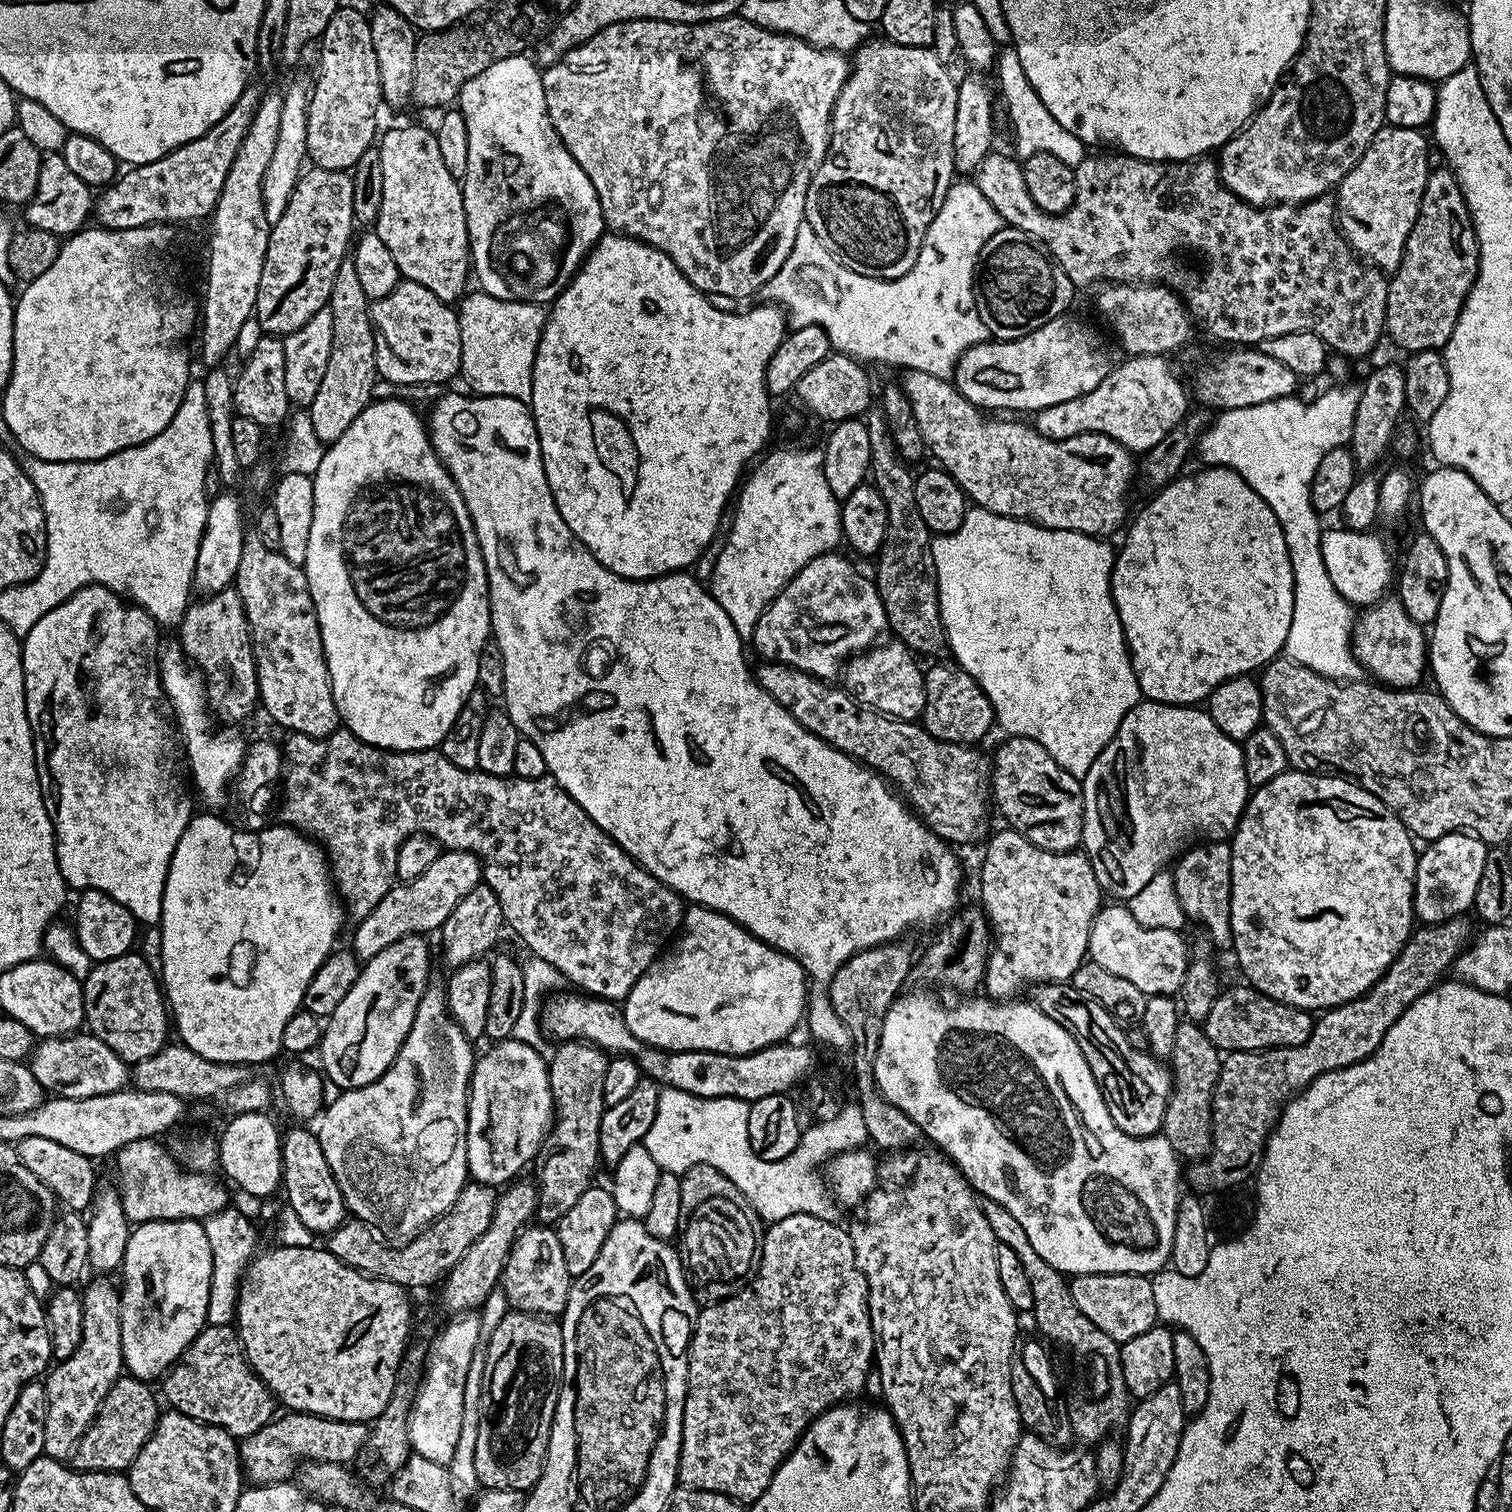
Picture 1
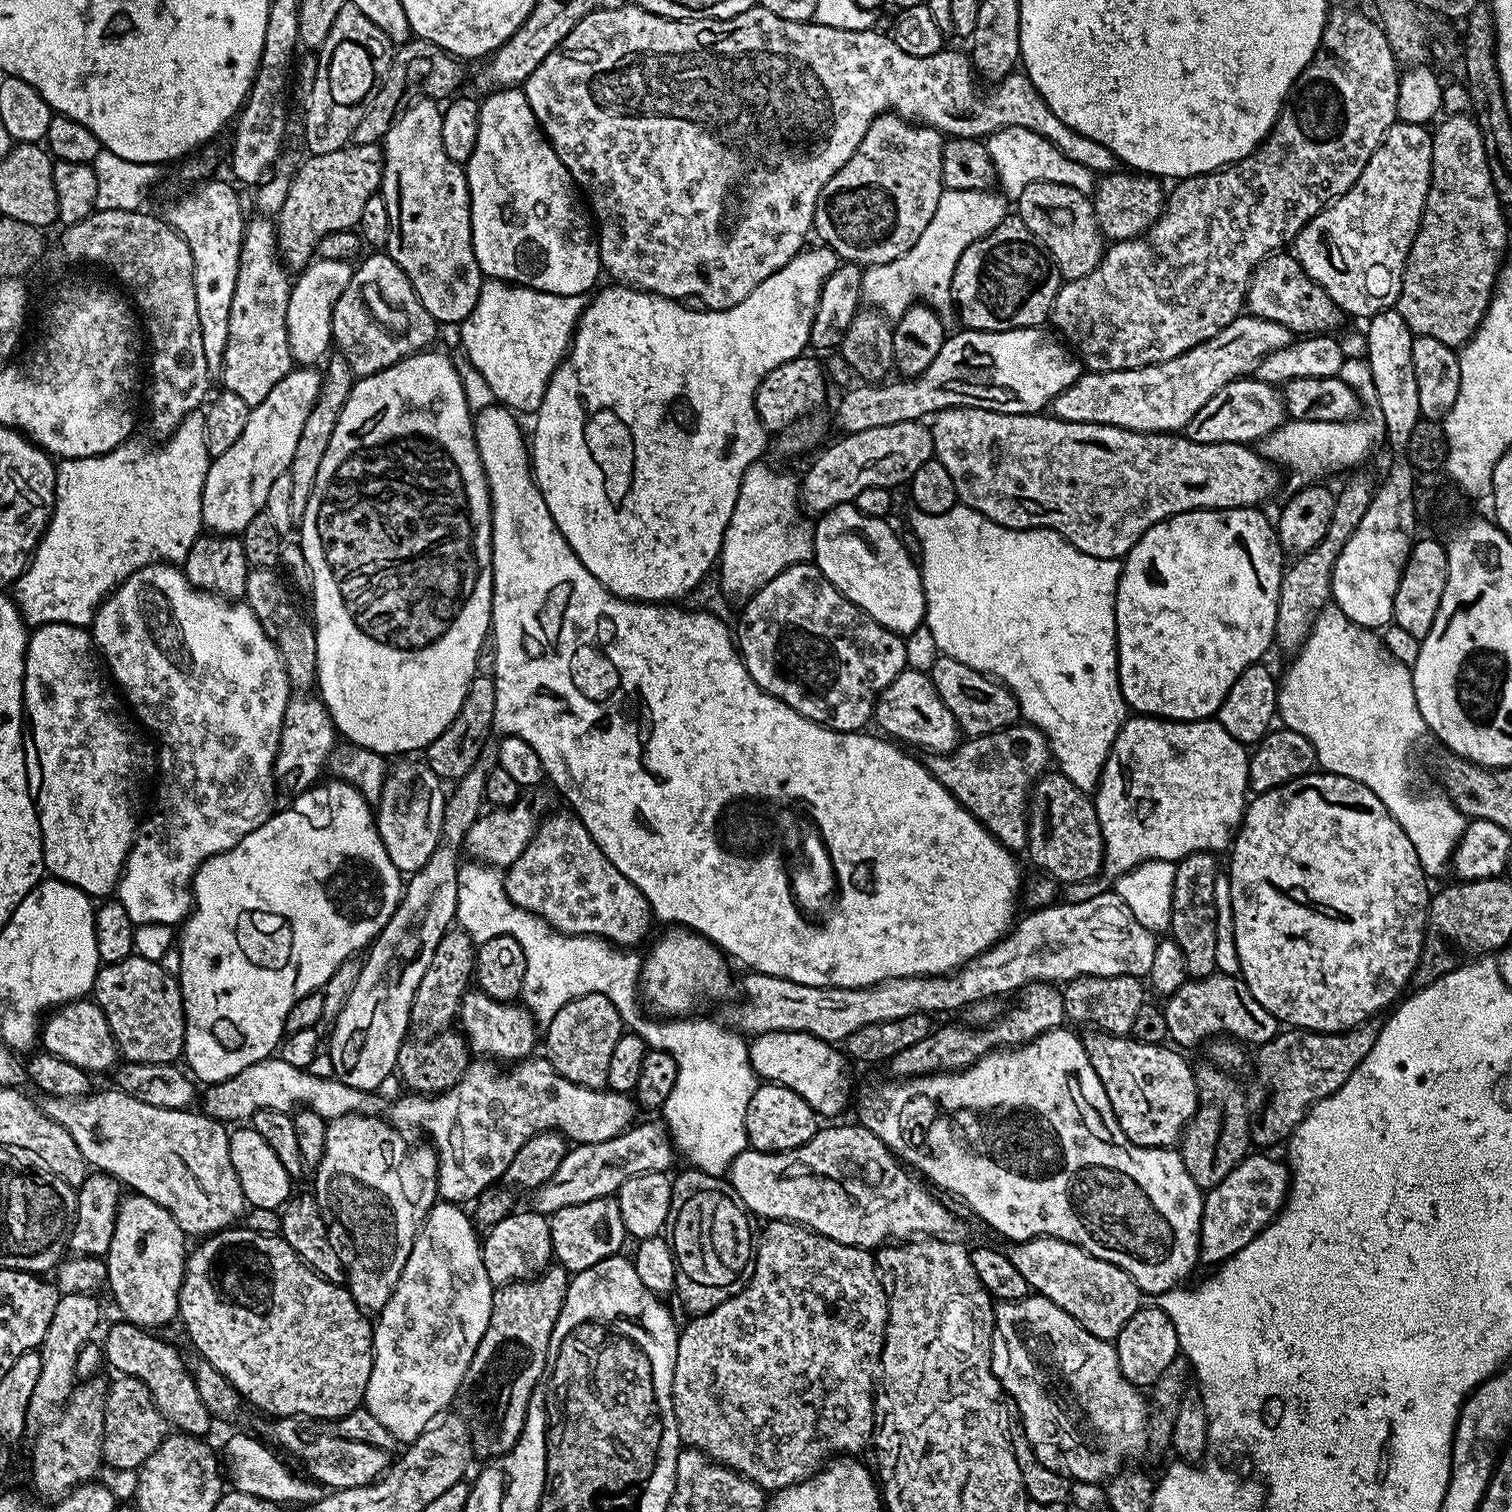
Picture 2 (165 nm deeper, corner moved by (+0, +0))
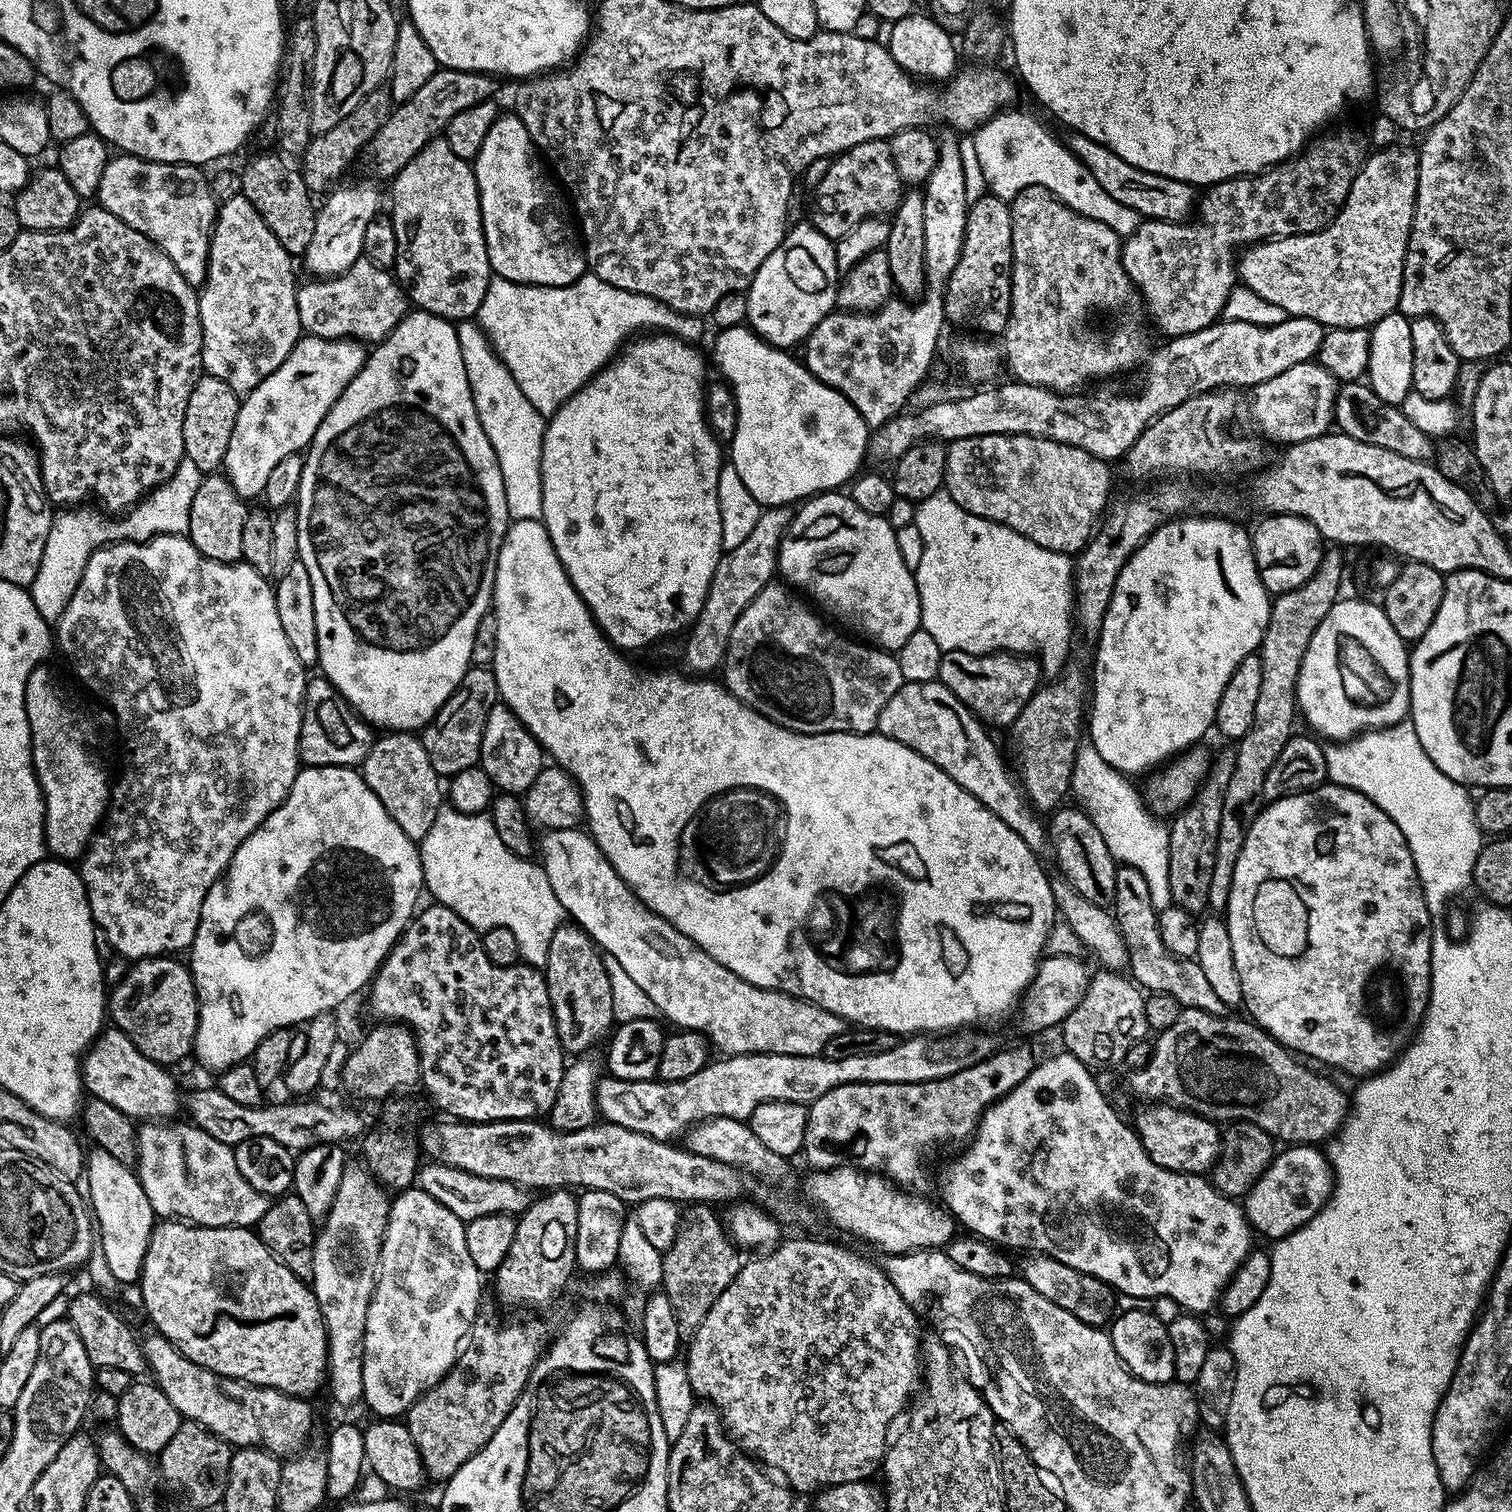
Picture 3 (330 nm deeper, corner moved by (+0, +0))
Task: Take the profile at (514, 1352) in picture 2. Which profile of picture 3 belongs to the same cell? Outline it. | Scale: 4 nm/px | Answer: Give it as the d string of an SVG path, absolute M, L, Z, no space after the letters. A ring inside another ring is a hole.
M548 1190L545 1191L538 1200L533 1199L529 1203L525 1212L519 1213L516 1221L516 1229L514 1230L514 1242L510 1242L510 1250L506 1254L506 1258L500 1263L494 1273L496 1279L496 1296L508 1308L544 1308L564 1287L568 1284L568 1279L572 1276L572 1271L577 1271L576 1263L576 1235L578 1234L578 1206L579 1199L571 1191L568 1190Z

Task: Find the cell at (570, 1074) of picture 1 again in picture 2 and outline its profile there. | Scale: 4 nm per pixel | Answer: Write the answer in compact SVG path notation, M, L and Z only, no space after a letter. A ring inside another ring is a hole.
M586 994L582 998L574 998L554 1014L554 1018L546 1025L545 1034L542 1036L542 1048L545 1048L546 1058L554 1066L562 1078L574 1082L578 1086L587 1088L608 1088L608 1079L610 1078L610 1058L614 1055L614 1045L618 1038L623 1036L626 1029L620 1020L618 1010L614 1010L614 1002L602 994Z

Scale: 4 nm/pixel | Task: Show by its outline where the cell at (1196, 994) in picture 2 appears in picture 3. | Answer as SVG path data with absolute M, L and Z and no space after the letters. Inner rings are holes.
M1120 866L1116 869L1114 915L1128 951L1127 971L1141 989L1170 994L1170 998L1174 998L1181 1008L1206 1010L1215 1016L1225 1015L1226 1005L1218 994L1214 994L1206 973L1195 958L1183 960L1165 950L1162 934L1158 930L1158 910L1150 898L1150 886L1146 886L1146 878L1142 878L1137 868Z

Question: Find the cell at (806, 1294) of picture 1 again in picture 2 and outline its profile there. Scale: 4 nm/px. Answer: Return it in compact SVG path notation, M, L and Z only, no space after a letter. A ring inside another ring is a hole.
M773 1220L763 1225L764 1233L759 1233L758 1243L754 1248L754 1263L752 1265L752 1277L745 1284L744 1289L736 1296L731 1296L726 1302L719 1304L714 1310L703 1314L696 1314L691 1317L688 1325L681 1327L676 1341L676 1361L674 1362L674 1382L672 1383L672 1401L674 1402L674 1418L678 1422L678 1434L681 1441L687 1447L696 1448L704 1452L712 1460L718 1461L722 1466L734 1470L740 1476L745 1476L750 1482L754 1482L765 1493L775 1494L781 1488L789 1488L803 1480L809 1480L811 1476L820 1471L829 1460L839 1458L845 1454L860 1454L864 1447L871 1445L874 1440L874 1389L878 1384L878 1369L880 1366L880 1351L884 1345L884 1331L888 1325L888 1295L884 1292L884 1287L880 1281L880 1274L876 1270L876 1261L871 1251L863 1248L855 1248L850 1245L843 1245L841 1242L832 1241L828 1237L820 1236L808 1228L803 1228L801 1224L792 1224L788 1220Z

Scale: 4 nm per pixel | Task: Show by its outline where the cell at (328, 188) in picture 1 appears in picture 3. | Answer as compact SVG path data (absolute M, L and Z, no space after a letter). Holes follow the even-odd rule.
M437 67L433 76L422 85L422 90L415 92L412 97L393 107L382 125L376 132L376 137L370 145L370 153L376 161L372 168L380 176L395 178L430 141L437 139L447 129L450 118L462 110L470 110L483 100L495 97L497 81L486 72L467 72L453 68Z

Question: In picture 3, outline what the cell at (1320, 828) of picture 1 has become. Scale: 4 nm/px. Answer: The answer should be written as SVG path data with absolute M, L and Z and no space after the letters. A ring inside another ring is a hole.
M1325 782L1308 792L1265 803L1248 827L1242 854L1238 854L1238 866L1234 866L1234 882L1226 909L1230 946L1234 946L1234 966L1238 970L1238 982L1242 982L1243 1007L1248 1007L1247 1015L1259 1027L1293 1053L1309 1056L1304 1057L1309 1061L1333 1064L1355 1078L1367 1078L1388 1067L1408 1047L1410 1037L1424 1019L1432 985L1432 920L1434 916L1428 910L1428 899L1424 896L1414 858L1402 830L1398 830L1395 822L1373 800L1366 798L1366 794L1356 788Z

